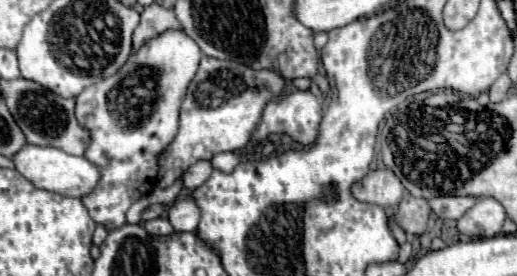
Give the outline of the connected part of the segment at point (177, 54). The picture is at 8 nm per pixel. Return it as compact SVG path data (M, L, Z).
M170 29L142 43L142 47L128 57L128 61L118 69L116 75L86 87L76 97L76 119L82 123L82 127L90 131L90 139L92 139L84 157L96 163L102 171L100 185L82 201L90 211L90 217L96 223L106 225L108 231L122 227L126 223L128 207L154 187L154 181L160 169L158 155L172 143L178 131L180 103L186 95L190 81L198 71L200 59L202 59L202 51L196 45L196 41L190 39L182 29Z

